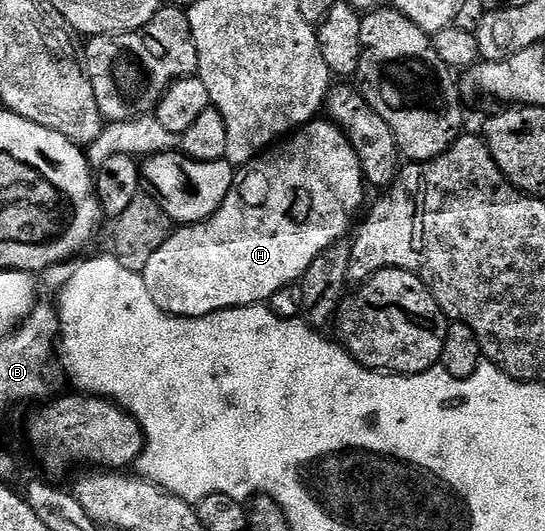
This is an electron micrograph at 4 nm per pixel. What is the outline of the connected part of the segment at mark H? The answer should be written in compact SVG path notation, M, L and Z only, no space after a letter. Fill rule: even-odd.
M330 121L318 122L307 123L305 127L293 132L285 141L279 142L273 149L259 155L243 170L247 171L243 173L242 180L227 193L223 203L221 200L217 204L216 210L210 218L204 219L202 223L182 225L171 230L170 234L166 236L166 240L160 245L160 249L156 249L156 253L152 253L152 257L148 257L148 265L140 274L142 280L146 282L147 289L150 290L150 296L154 298L156 305L162 311L166 311L170 315L179 315L182 319L195 319L233 307L256 307L265 304L267 302L265 293L262 291L250 292L250 287L275 287L276 290L282 291L289 283L297 284L305 270L312 265L312 261L316 260L316 257L320 257L330 247L346 239L344 237L346 230L350 227L350 218L357 213L358 206L362 203L363 175L358 163L358 156L348 144L342 129ZM218 287L230 287L226 299L220 300L219 303Z

